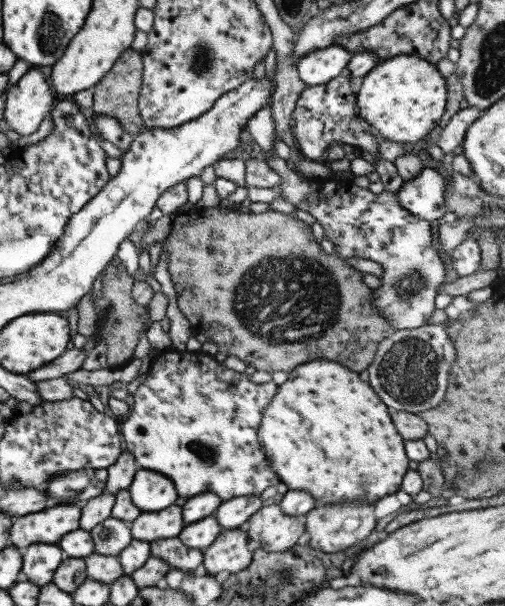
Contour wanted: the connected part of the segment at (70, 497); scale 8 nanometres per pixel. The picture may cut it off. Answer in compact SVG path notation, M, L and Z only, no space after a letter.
M77 469L51 477L40 488L48 503L45 508L57 504L75 504L81 508L85 502L101 494L105 488L107 472L101 469Z

